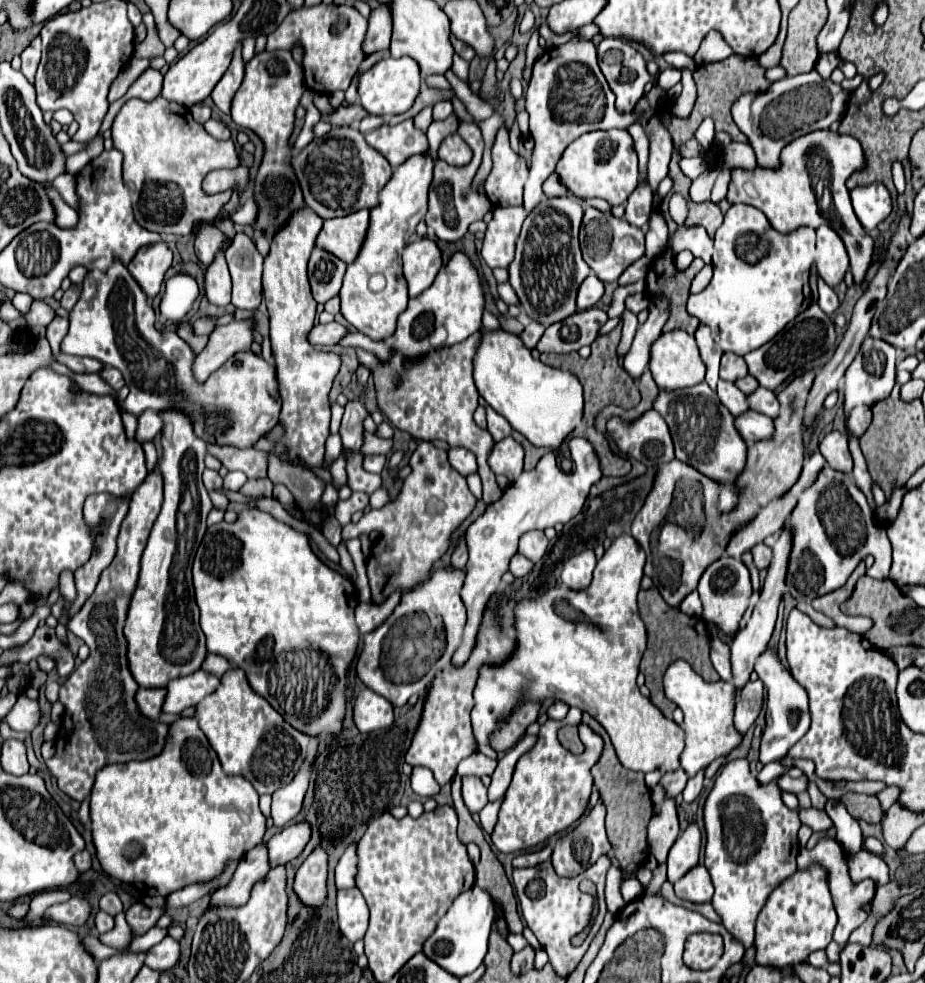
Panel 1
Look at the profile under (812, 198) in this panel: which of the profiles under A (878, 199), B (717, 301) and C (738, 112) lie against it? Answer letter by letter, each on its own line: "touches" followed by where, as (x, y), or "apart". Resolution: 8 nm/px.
A: touches (855, 214)
B: touches (769, 220)
C: touches (780, 161)

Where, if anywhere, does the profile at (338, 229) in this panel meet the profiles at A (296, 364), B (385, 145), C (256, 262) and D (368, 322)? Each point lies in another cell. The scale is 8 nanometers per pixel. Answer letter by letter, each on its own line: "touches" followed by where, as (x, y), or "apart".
A: touches (318, 233)
B: apart
C: apart
D: touches (363, 238)

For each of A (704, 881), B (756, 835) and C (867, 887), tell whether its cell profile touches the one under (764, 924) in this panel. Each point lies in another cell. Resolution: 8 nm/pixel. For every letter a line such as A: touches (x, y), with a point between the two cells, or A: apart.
A: apart
B: touches (765, 902)
C: touches (829, 891)

